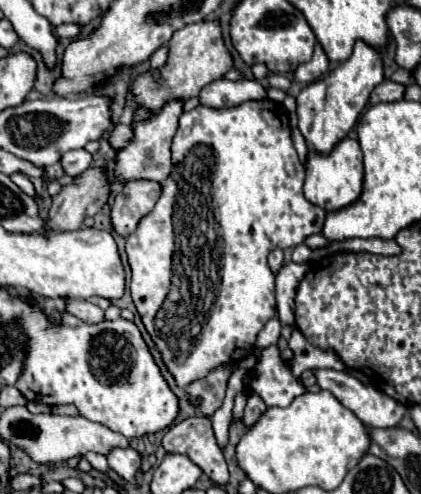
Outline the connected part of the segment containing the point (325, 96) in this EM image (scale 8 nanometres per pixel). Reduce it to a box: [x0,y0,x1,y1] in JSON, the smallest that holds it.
[296,40,384,154]

